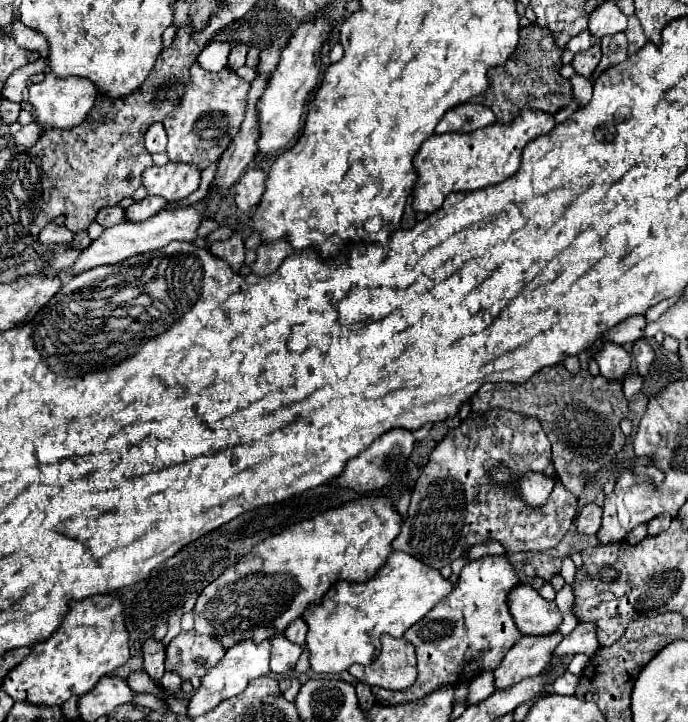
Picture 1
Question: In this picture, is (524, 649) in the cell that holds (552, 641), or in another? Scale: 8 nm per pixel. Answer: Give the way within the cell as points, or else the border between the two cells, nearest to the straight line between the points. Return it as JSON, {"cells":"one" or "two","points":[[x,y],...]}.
{"cells":"one","points":[[527,653]]}

